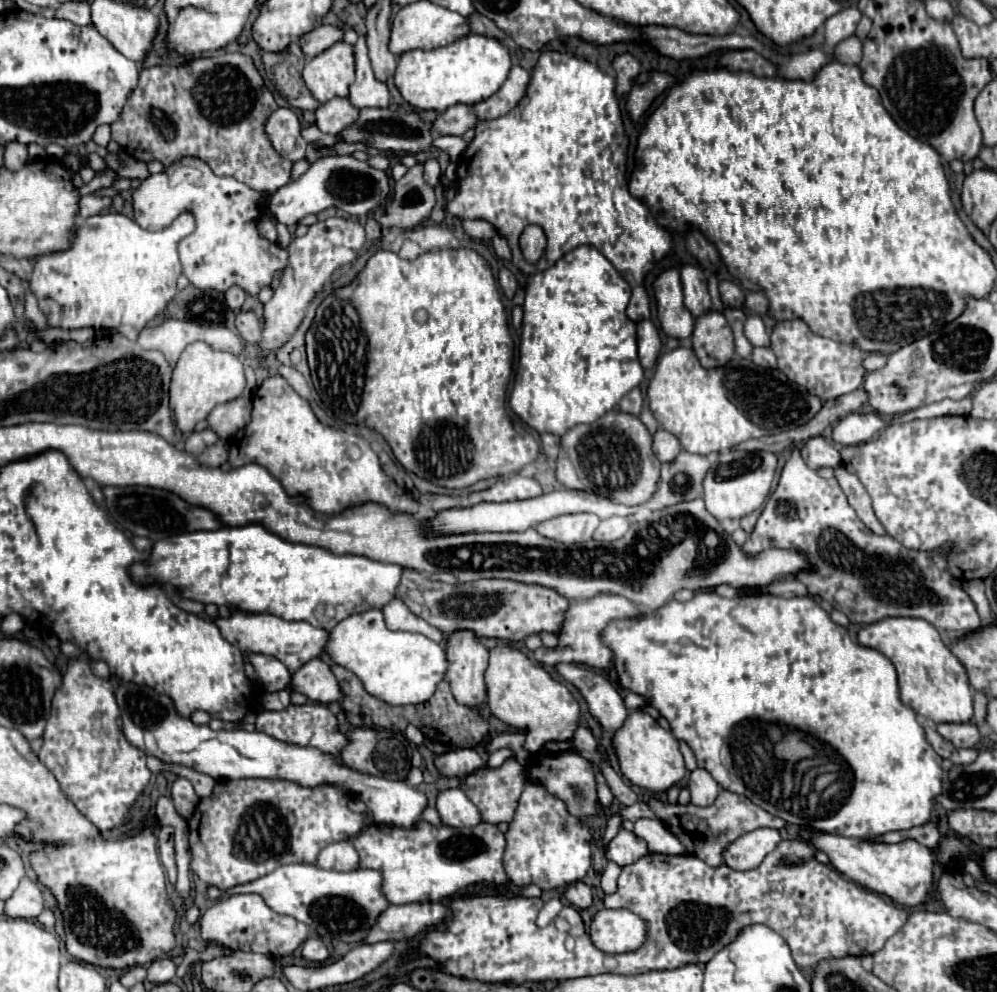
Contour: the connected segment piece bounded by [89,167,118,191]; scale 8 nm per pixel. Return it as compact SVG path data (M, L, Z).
M106 167L104 171L96 171L94 179L89 182L92 183L92 191L104 189L104 187L112 187L114 181L116 181L116 177L118 177L118 173L114 169L110 169L110 167Z

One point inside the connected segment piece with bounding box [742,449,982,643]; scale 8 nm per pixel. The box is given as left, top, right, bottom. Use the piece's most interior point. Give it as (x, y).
(806, 513)

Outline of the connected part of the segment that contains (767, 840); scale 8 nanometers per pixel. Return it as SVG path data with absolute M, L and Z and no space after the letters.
M754 829L736 839L724 851L724 863L736 871L750 871L762 863L762 859L778 847L782 841L778 829Z

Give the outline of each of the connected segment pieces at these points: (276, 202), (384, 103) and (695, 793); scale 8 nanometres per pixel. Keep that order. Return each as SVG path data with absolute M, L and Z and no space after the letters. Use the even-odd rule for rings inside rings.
M322 155L316 159L310 169L296 181L290 181L286 187L280 187L272 199L270 199L270 211L274 217L294 227L298 225L306 215L320 213L328 207L340 207L350 215L364 217L372 209L376 209L380 203L384 203L390 195L390 177L386 171L372 169L368 163L358 161L354 157L340 157L340 155Z
M360 37L354 45L356 55L356 81L350 85L350 103L358 109L364 107L388 107L388 87L380 81L376 81L372 73L372 65L368 59L368 47L366 39Z
M698 767L690 773L688 787L690 787L690 793L692 793L692 803L698 805L698 807L712 805L714 799L718 797L718 791L720 791L714 777L702 767Z

